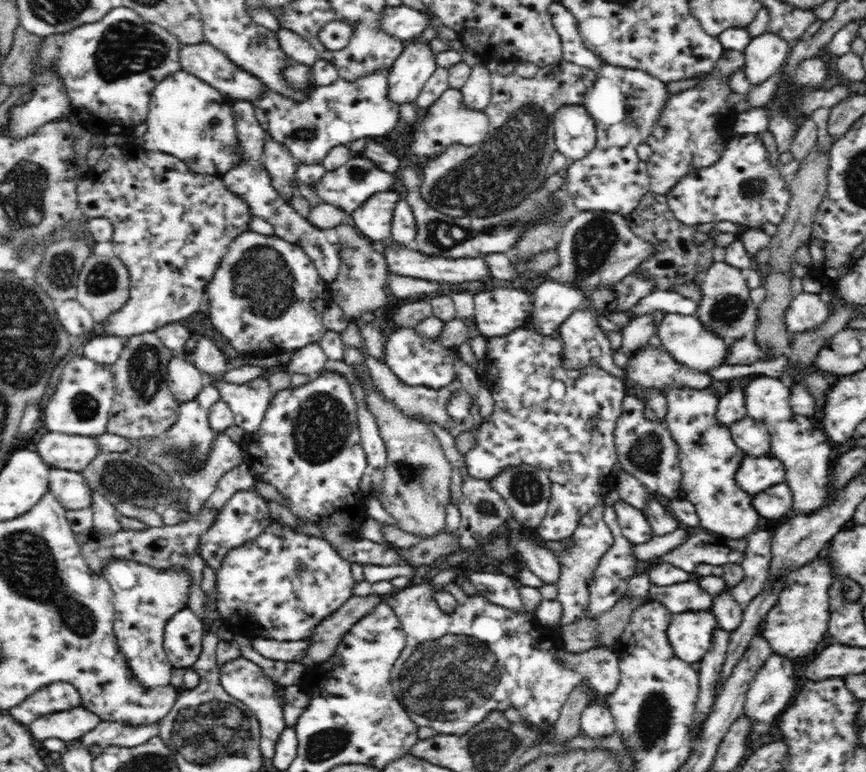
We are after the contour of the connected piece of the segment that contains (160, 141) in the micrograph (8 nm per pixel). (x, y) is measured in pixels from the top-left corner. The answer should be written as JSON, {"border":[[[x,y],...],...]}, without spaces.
{"border":[[[177,69],[155,84],[149,100],[146,133],[135,138],[146,150],[169,153],[198,173],[221,176],[242,160],[235,120],[227,96],[185,69]]]}

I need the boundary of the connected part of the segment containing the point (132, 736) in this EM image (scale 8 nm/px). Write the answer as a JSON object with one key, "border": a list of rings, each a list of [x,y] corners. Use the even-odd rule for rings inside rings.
{"border":[[[101,721],[96,728],[80,737],[86,747],[100,745],[132,748],[158,736],[158,723],[147,725],[124,725],[114,721]]]}

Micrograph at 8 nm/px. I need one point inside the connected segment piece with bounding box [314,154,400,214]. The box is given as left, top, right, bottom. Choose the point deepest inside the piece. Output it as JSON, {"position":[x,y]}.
{"position":[347,187]}

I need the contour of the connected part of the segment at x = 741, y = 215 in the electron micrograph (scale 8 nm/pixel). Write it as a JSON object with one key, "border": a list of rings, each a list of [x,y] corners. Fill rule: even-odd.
{"border":[[[756,134],[732,137],[716,164],[695,169],[683,176],[665,195],[675,217],[688,226],[706,222],[734,222],[746,228],[761,229],[766,222],[780,226],[789,211],[790,189],[788,182],[780,176],[778,166],[770,166],[768,150],[764,148],[760,134]]]}

